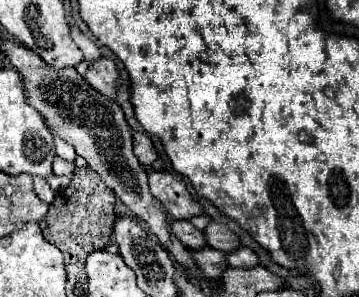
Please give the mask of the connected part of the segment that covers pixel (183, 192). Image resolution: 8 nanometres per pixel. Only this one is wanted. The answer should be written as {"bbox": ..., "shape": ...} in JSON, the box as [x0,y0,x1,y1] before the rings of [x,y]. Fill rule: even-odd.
{"bbox":[148,170,202,220],"shape":[[[148,170],[148,184],[152,196],[164,204],[174,220],[190,220],[202,212],[202,206],[190,196],[182,178],[170,172]]]}

